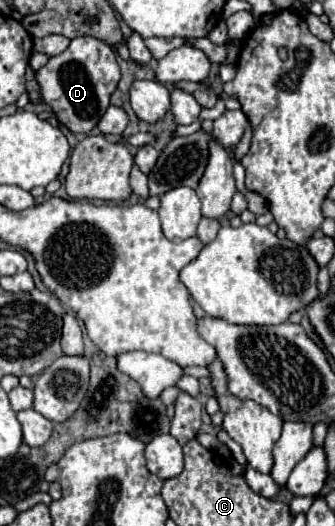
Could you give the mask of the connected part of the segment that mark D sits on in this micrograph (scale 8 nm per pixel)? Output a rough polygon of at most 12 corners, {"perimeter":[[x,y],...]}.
{"perimeter":[[76,37],[36,73],[42,101],[86,135],[120,81],[114,49]]}

